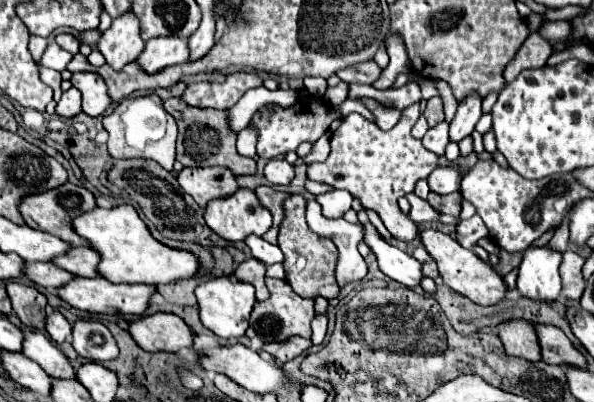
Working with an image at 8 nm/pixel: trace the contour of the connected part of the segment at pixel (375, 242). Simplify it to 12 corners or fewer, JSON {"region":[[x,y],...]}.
{"region":[[373,224],[365,242],[385,276],[407,288],[421,284],[423,262],[387,244]]}

